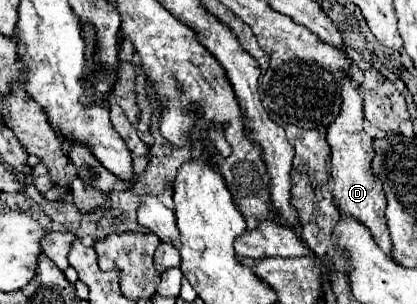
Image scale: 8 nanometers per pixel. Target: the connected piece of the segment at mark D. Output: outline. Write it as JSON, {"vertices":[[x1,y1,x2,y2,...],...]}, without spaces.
{"vertices":[[340,106,338,118,328,126,326,140,332,150,332,180,334,180,334,198,338,204,338,210,344,214,354,216,358,222,370,228,374,240,378,246,390,254,392,242,390,232,386,228,386,216,384,216,384,192,380,188,380,180,372,176,372,138,364,132,364,106]]}

